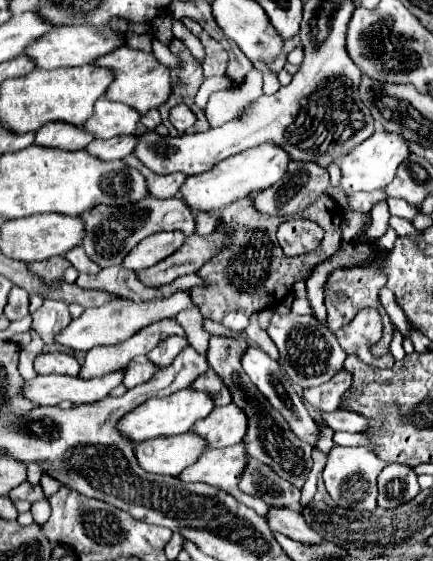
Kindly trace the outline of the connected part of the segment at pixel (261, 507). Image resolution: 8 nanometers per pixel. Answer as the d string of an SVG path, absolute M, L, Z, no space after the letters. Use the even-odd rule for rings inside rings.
M243 442L221 450L205 450L195 464L187 466L187 470L179 474L179 480L203 482L215 486L235 496L239 502L253 508L257 514L266 519L269 506L261 498L248 496L237 488L245 464L247 464L247 452Z

